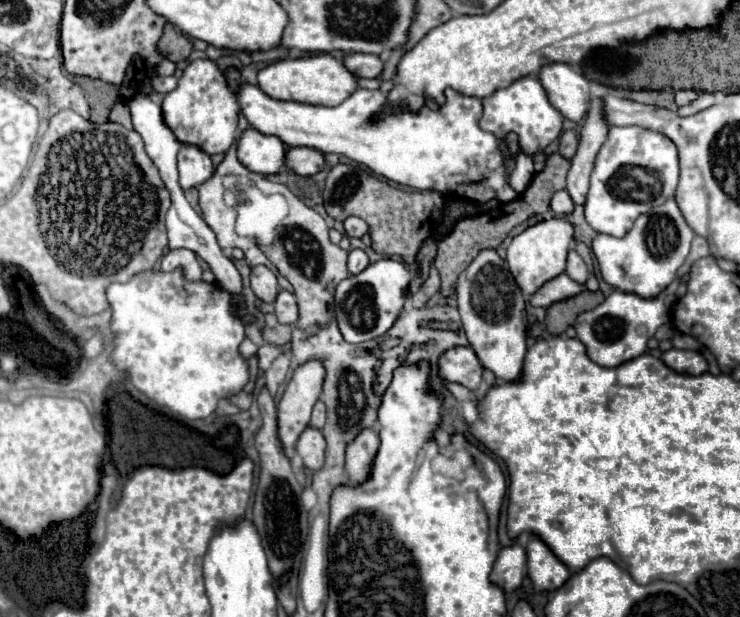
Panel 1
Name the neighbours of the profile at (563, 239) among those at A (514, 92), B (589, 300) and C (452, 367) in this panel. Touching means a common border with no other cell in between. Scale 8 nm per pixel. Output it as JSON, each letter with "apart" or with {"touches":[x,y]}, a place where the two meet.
{"A":"apart","B":"apart","C":"apart"}

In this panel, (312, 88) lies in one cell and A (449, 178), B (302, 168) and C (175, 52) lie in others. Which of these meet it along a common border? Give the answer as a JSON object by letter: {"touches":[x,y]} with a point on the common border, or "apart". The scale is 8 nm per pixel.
{"A":{"touches":[301,102]},"B":"apart","C":"apart"}

